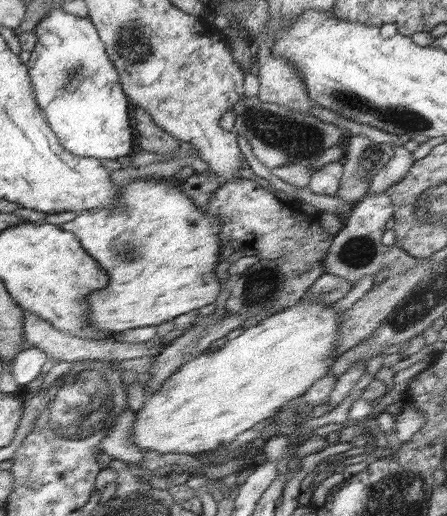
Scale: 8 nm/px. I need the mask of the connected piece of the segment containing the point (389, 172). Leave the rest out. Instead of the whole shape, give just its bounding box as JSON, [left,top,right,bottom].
[368,146,414,195]

